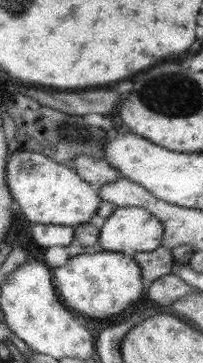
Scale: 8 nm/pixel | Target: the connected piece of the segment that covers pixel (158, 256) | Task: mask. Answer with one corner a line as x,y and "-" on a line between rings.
160,246
154,252
145,254
131,253
131,257
141,268
142,283
145,288
149,288
151,283
157,281
158,277
171,273
174,266
172,250

